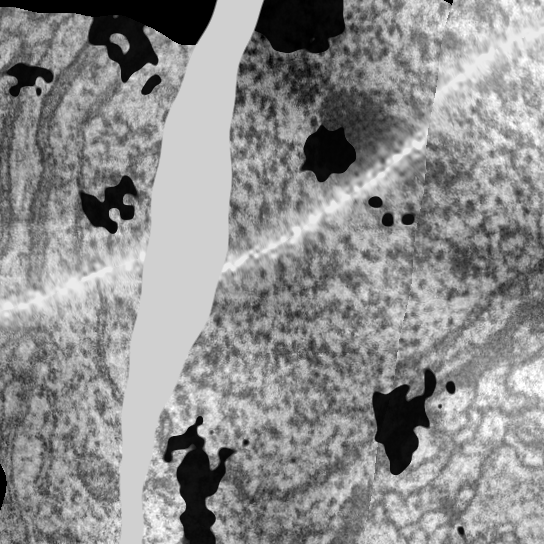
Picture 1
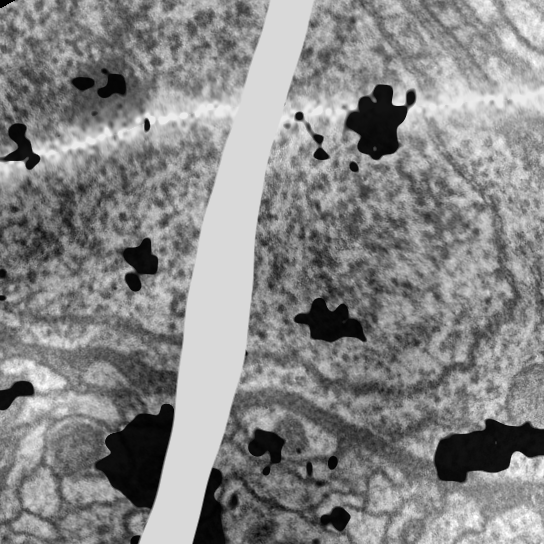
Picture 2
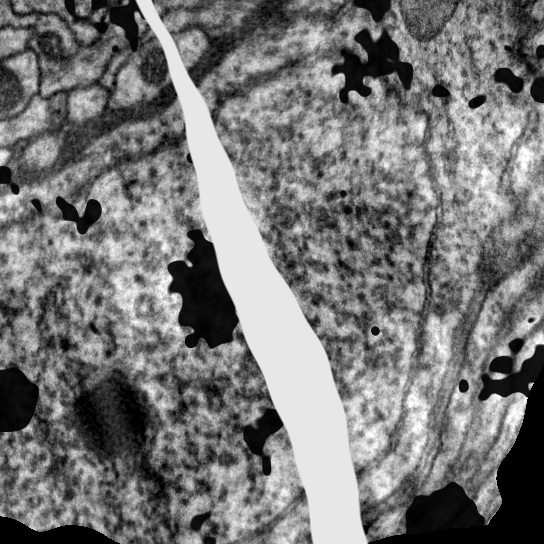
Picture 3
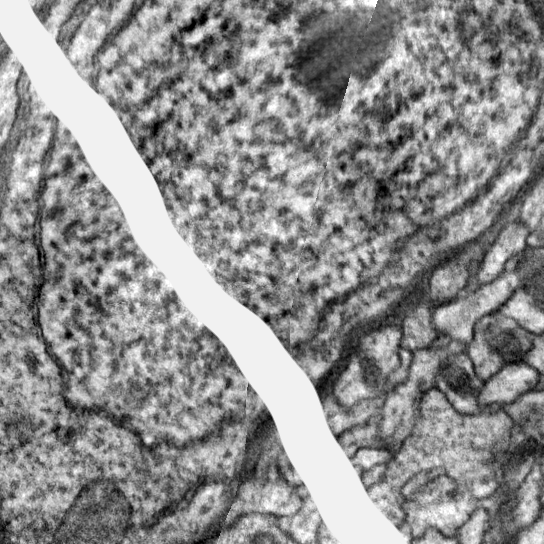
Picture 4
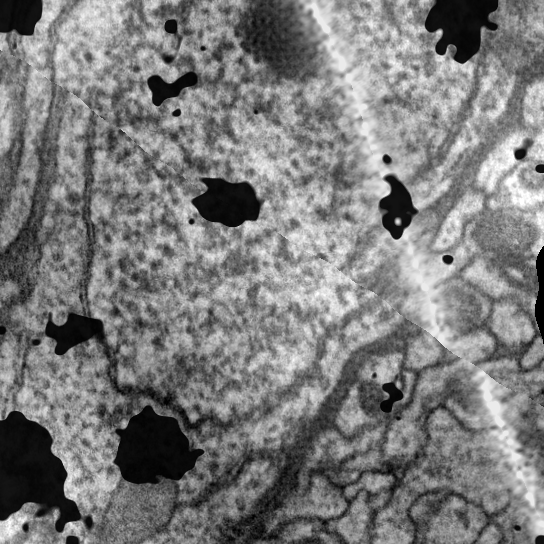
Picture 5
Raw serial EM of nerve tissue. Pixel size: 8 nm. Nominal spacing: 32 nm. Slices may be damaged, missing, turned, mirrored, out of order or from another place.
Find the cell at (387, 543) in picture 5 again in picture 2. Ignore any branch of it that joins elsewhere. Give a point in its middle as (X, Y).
(244, 531)

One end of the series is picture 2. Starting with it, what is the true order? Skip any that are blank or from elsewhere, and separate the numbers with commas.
2, 3, 5, 4, 1

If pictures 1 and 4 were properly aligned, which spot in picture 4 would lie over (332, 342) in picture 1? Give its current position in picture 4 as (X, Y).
(259, 274)

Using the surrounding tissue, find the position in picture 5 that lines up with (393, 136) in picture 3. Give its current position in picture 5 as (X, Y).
(149, 361)

